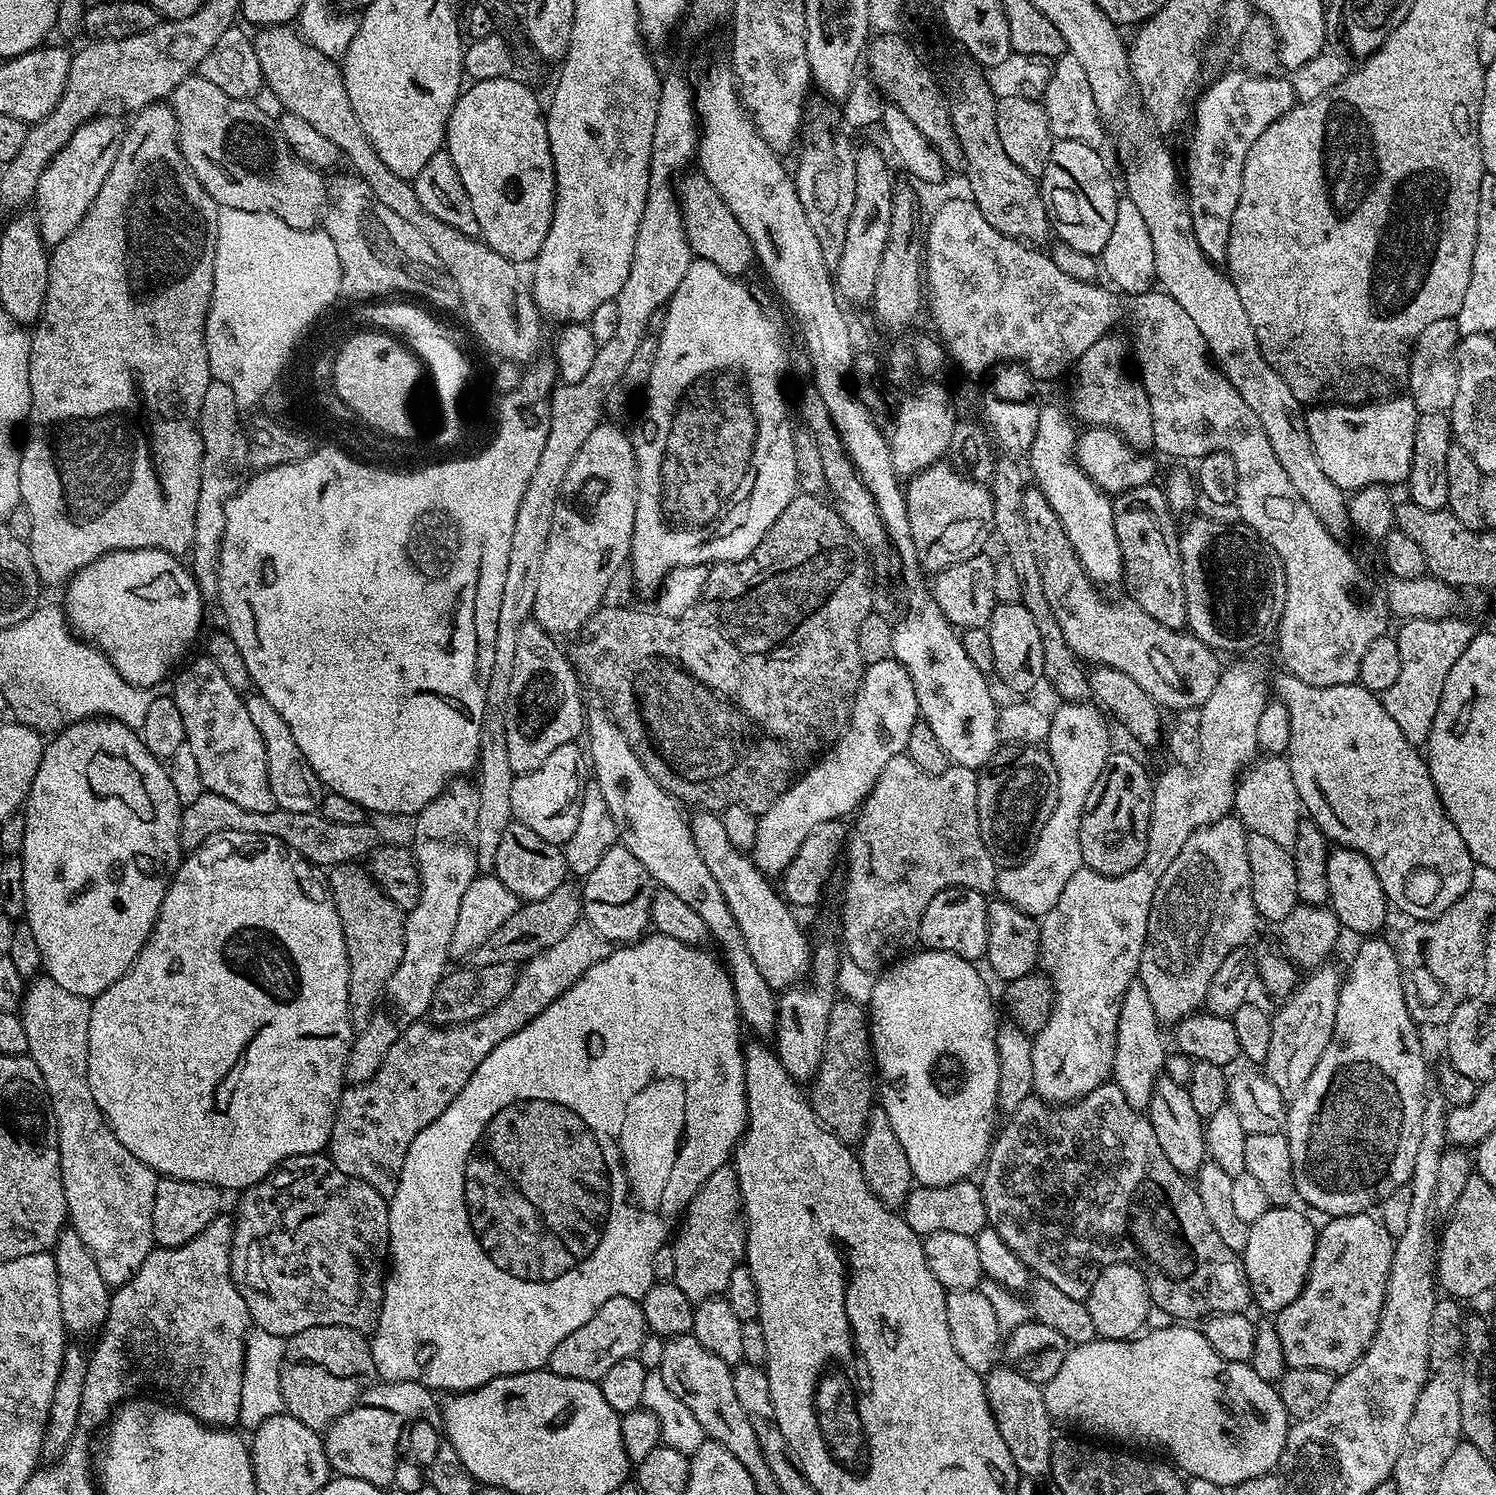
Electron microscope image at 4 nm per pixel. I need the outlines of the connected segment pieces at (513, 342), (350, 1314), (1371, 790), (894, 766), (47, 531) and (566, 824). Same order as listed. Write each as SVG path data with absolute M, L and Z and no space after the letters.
M287 24L264 26L257 32L260 33L255 33L254 43L258 54L258 66L262 66L267 91L272 91L280 99L280 104L284 107L283 111L287 115L297 116L305 122L310 122L314 130L319 130L326 138L330 138L330 142L334 142L334 146L338 146L340 153L352 163L351 171L364 180L366 186L370 186L374 198L378 198L382 206L394 210L398 218L410 222L410 226L414 226L414 230L418 230L418 234L422 234L422 238L430 242L430 250L438 254L438 262L442 262L442 266L456 284L460 295L459 307L464 308L464 316L468 319L473 334L500 360L511 360L513 364L524 366L537 359L541 351L539 348L542 317L536 309L535 302L532 301L531 287L525 279L523 282L516 272L517 265L513 261L502 258L502 254L495 252L489 244L484 243L483 239L467 236L454 230L454 226L446 226L446 222L438 222L438 218L434 218L434 214L430 214L422 206L422 202L418 202L415 187L398 174L394 174L394 170L390 170L390 166L386 166L386 162L378 158L378 150L370 146L370 138L366 138L366 130L362 130L362 122L358 122L358 114L354 114L354 106L350 106L350 94L346 94L344 73L341 65L336 63L333 57L322 54L322 50L309 44L295 27Z
M315 1152L305 1156L292 1156L280 1167L274 1169L264 1180L259 1180L252 1188L243 1189L240 1205L234 1211L232 1226L232 1253L230 1254L230 1270L232 1281L238 1286L238 1294L242 1294L242 1302L248 1307L249 1321L259 1331L275 1336L289 1337L302 1330L310 1330L314 1326L346 1326L365 1334L371 1333L376 1327L386 1279L386 1261L390 1256L388 1239L390 1238L390 1222L388 1221L388 1200L374 1186L357 1176L347 1176L334 1166L331 1155Z
M1281 671L1281 676L1274 680L1274 692L1280 701L1286 706L1290 714L1290 742L1286 759L1290 766L1290 774L1294 774L1294 786L1298 786L1298 798L1300 799L1303 811L1320 827L1322 834L1333 845L1350 850L1358 850L1374 866L1374 874L1382 884L1383 892L1386 894L1389 903L1408 916L1407 919L1430 920L1436 919L1450 906L1469 891L1474 880L1472 880L1472 868L1474 861L1470 850L1466 850L1466 842L1462 842L1462 834L1450 822L1442 802L1438 798L1438 790L1430 778L1427 759L1422 755L1421 749L1415 744L1406 742L1406 734L1398 730L1394 718L1386 714L1383 699L1377 693L1366 690L1359 682L1355 684L1343 684L1342 686L1310 686L1302 682L1302 678L1293 676L1291 672Z
M906 754L890 758L886 762L882 774L878 774L878 782L870 790L855 813L856 825L851 825L850 835L846 841L846 864L848 860L848 881L844 884L844 909L840 912L840 932L844 935L842 952L847 959L853 960L862 970L876 974L889 967L893 962L901 959L909 950L917 947L922 926L922 914L926 914L926 906L930 906L930 898L934 894L942 894L947 888L969 888L975 892L991 893L996 887L997 866L992 861L992 856L982 842L982 834L978 826L978 786L976 785L977 773L971 768L950 766L942 774L926 774Z
M157 102L146 106L141 112L135 113L136 120L125 131L124 140L120 143L120 153L118 158L114 158L114 166L110 166L110 174L106 174L106 182L102 182L102 190L98 190L98 198L90 202L90 210L86 210L86 218L78 222L78 230L74 230L62 238L62 242L56 244L50 252L48 258L48 289L46 290L46 302L40 311L40 318L36 321L30 332L32 345L30 346L30 410L26 421L28 433L23 433L22 447L20 448L20 469L18 470L18 486L20 487L20 503L29 507L31 515L31 533L26 541L34 570L40 576L41 585L60 584L67 585L68 581L80 572L90 562L102 558L107 552L117 552L118 550L142 550L143 548L157 548L163 552L171 552L173 556L180 558L191 549L194 542L194 514L198 510L198 490L200 489L200 440L196 434L195 419L196 408L199 407L200 397L204 394L204 387L207 384L208 369L210 369L210 358L206 350L206 338L204 337L204 319L208 317L208 309L212 306L212 291L214 290L214 258L216 257L216 235L218 234L218 214L220 205L210 198L210 194L198 182L198 178L190 170L186 158L180 152L180 138L176 127L176 116L172 113L171 107L167 103Z
M576 742L558 746L558 750L554 750L554 754L546 758L546 762L542 762L542 766L519 773L510 786L513 821L522 826L530 826L530 830L534 830L538 838L546 838L546 842L557 846L563 846L578 827L582 791L580 752L582 756L581 745Z

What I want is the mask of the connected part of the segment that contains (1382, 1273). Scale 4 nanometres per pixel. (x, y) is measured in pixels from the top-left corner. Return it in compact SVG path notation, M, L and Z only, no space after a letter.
M1371 1211L1333 1216L1327 1223L1316 1233L1314 1258L1302 1294L1275 1313L1274 1323L1288 1368L1343 1374L1360 1361L1378 1330L1394 1238Z

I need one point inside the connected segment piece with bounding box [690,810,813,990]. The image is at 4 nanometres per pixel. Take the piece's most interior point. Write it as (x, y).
(774, 935)

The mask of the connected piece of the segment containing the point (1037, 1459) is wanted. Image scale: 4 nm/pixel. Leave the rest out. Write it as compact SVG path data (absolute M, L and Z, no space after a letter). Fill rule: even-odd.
M1000 1366L987 1373L984 1392L1002 1439L1010 1450L1010 1458L1014 1458L1017 1473L1024 1478L1047 1477L1052 1471L1054 1421L1046 1410L1043 1387L1011 1366Z

